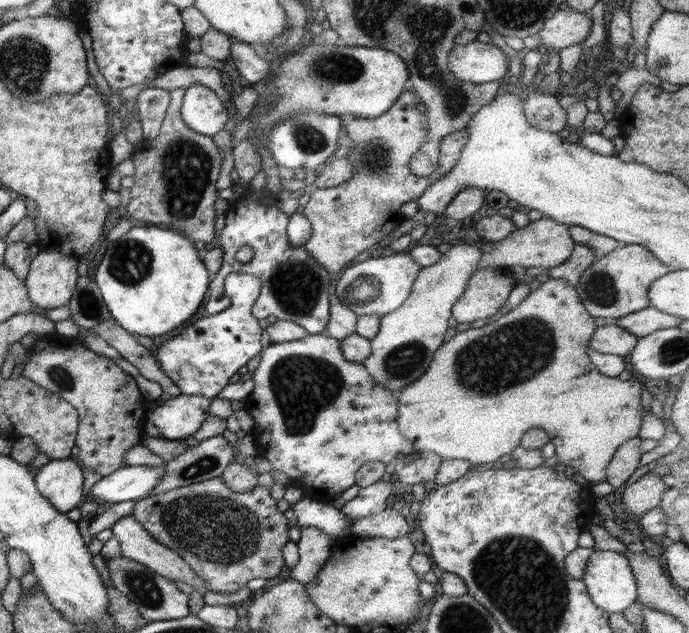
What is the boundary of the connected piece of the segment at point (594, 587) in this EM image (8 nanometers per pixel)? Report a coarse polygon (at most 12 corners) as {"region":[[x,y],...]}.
{"region":[[593,550],[580,579],[593,604],[621,613],[637,600],[629,561]]}

